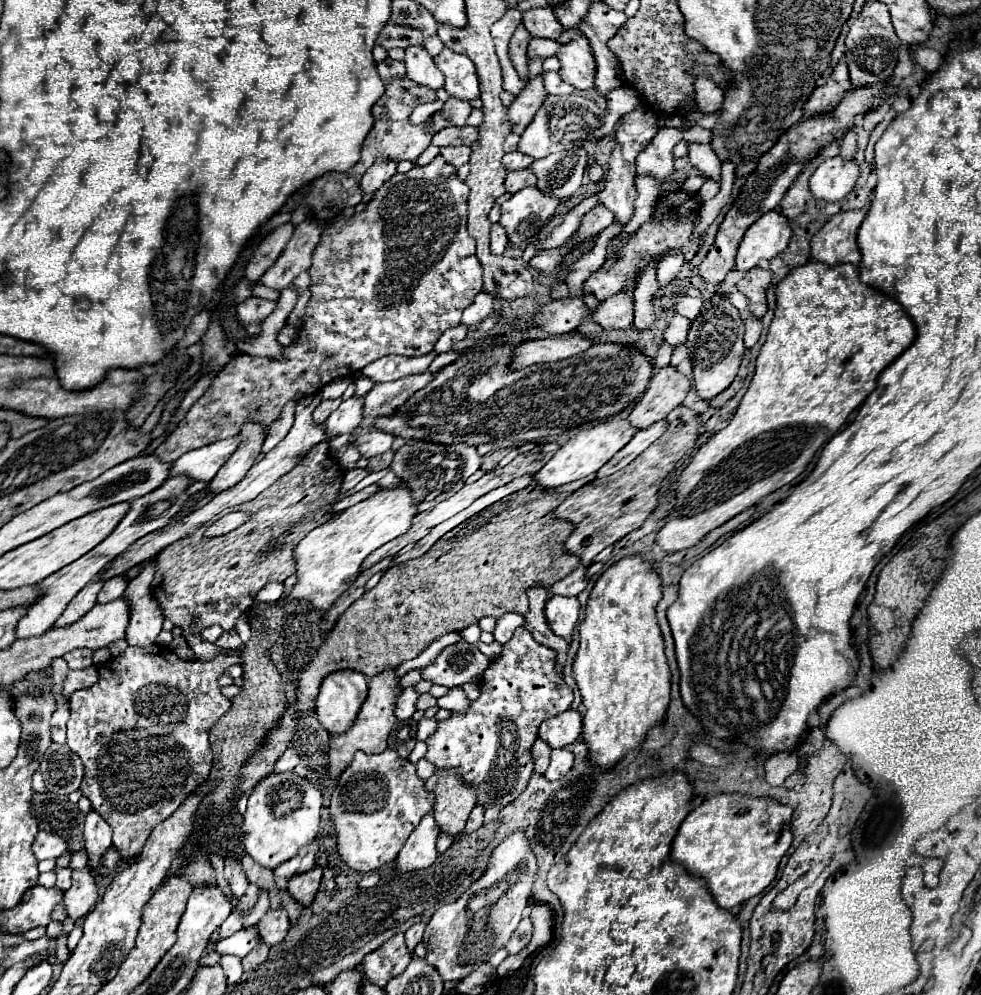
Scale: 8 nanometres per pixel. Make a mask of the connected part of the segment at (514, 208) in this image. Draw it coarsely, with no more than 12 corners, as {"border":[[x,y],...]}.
{"border":[[524,188],[502,204],[500,224],[512,244],[536,236],[558,200]]}

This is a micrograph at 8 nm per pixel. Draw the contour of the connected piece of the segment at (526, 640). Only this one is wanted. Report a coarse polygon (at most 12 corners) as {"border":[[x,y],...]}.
{"border":[[520,626],[466,712],[426,740],[476,804],[506,806],[534,772],[544,720],[572,690]]}

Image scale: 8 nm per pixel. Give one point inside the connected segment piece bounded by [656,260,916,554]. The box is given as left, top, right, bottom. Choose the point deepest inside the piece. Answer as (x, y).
(832, 335)

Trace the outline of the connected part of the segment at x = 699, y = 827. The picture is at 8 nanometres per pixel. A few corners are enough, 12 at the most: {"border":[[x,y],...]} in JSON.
{"border":[[718,794],[672,858],[730,910],[772,884],[792,810]]}

